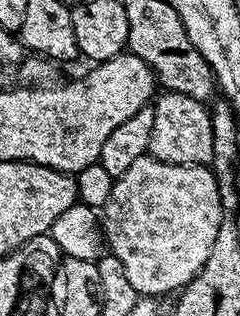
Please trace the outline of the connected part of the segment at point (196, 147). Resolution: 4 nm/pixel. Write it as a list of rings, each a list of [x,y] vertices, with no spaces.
[[[162,92],[153,103],[152,140],[149,157],[181,166],[205,166],[213,163],[212,120],[207,103],[192,100],[180,92]]]

